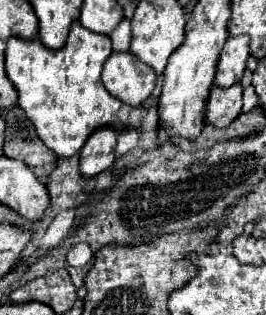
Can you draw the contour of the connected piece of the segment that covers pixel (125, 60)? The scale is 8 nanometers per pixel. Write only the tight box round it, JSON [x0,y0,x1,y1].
[102,54,156,106]

